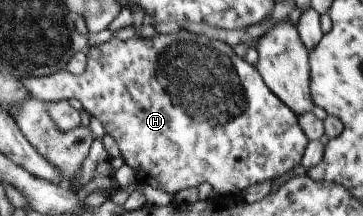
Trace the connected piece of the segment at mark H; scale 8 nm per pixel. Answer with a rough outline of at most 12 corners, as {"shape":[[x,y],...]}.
{"shape":[[112,38],[77,99],[136,182],[215,195],[289,173],[308,139],[232,45]]}

